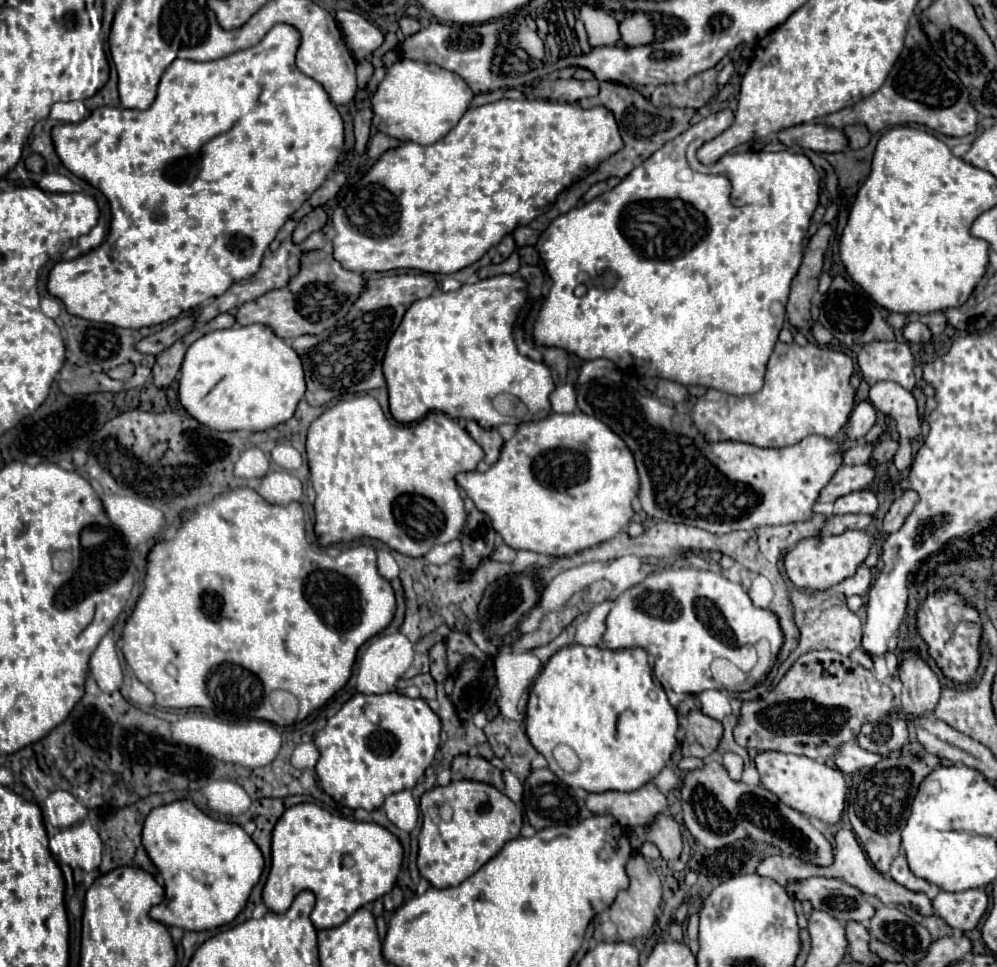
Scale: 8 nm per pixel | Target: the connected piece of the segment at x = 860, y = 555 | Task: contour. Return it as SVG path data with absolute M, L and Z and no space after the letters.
M845 531L841 535L817 535L817 537L801 539L785 555L787 577L797 587L825 591L825 589L841 583L843 579L847 579L847 575L853 575L855 569L867 557L871 545L873 545L873 537L867 535L865 531Z

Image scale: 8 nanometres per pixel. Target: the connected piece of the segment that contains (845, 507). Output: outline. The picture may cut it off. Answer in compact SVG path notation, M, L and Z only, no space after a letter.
M855 491L843 495L835 501L833 515L847 515L847 513L869 513L877 511L877 497L873 491Z

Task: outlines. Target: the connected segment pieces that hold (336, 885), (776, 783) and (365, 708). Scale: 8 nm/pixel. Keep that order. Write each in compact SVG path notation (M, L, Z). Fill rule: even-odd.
M299 803L289 807L273 829L271 871L263 887L263 903L269 911L283 913L297 893L309 889L317 897L311 913L315 929L339 927L359 907L373 903L393 889L401 861L401 843L385 827L349 821L319 805Z
M761 751L755 757L755 765L761 775L763 787L775 793L779 801L783 801L785 805L793 807L795 811L807 817L819 819L821 823L839 825L845 809L845 797L847 797L847 783L839 769L825 763L817 763L803 755L789 755L779 751Z
M357 693L315 735L321 755L315 773L323 791L341 805L373 811L387 795L415 787L439 749L439 733L441 721L423 699Z

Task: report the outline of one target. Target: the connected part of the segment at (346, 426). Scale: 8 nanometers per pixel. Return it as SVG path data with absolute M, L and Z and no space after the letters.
M366 393L357 394L349 401L339 401L321 413L309 425L305 449L315 491L315 535L319 545L327 547L345 539L373 537L409 557L423 557L431 547L459 537L467 513L455 475L475 471L477 463L483 459L483 449L445 413L428 413L411 425L395 425L385 417L379 401Z

